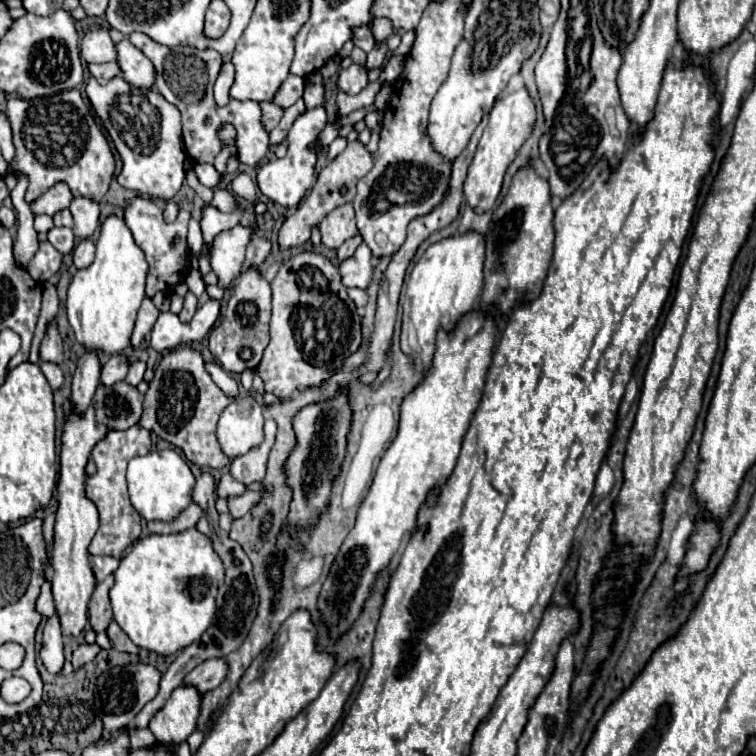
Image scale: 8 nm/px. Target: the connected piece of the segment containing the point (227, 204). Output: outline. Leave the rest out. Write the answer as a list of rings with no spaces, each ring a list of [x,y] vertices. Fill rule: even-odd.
[[[214,189],[212,205],[216,209],[220,209],[222,213],[230,213],[230,211],[236,211],[238,209],[238,203],[236,203],[234,195],[230,191],[226,191],[226,189]]]

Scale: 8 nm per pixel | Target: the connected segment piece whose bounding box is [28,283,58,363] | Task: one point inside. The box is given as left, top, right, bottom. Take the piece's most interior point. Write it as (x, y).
(50, 300)

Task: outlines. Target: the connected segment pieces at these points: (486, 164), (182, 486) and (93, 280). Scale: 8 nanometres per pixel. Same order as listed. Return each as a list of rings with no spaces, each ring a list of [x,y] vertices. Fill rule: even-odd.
[[[522,87],[514,93],[508,93],[494,103],[494,107],[490,111],[488,125],[484,129],[484,135],[482,135],[478,149],[476,149],[476,155],[468,167],[468,177],[464,181],[466,203],[476,213],[484,213],[496,205],[500,191],[502,191],[504,175],[506,175],[510,163],[516,159],[524,141],[532,135],[534,123],[536,123],[536,103],[530,97],[526,87]]]
[[[172,449],[164,451],[150,451],[144,457],[134,457],[128,465],[128,491],[134,509],[146,519],[158,521],[172,521],[192,503],[192,489],[194,489],[194,475],[188,463]]]
[[[110,215],[100,227],[94,263],[86,269],[78,269],[68,287],[68,321],[76,333],[76,339],[86,349],[98,349],[114,355],[122,353],[130,345],[136,313],[144,299],[146,277],[148,261],[144,251],[134,243],[124,219]]]

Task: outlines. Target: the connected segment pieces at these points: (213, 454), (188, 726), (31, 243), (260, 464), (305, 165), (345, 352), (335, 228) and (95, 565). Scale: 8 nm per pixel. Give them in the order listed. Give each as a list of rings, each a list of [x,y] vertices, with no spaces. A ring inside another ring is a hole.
[[[182,343],[176,349],[168,351],[160,361],[154,379],[150,381],[150,389],[146,391],[144,415],[140,419],[140,425],[180,447],[186,459],[194,465],[222,469],[230,463],[230,459],[224,455],[218,443],[216,425],[220,413],[232,403],[232,399],[226,397],[212,381],[204,363],[206,361],[202,353],[190,343]]]
[[[180,685],[172,691],[166,705],[150,719],[150,731],[160,743],[182,743],[196,731],[202,695],[194,685]]]
[[[18,171],[18,185],[10,193],[10,197],[16,207],[16,217],[18,217],[18,237],[14,243],[14,255],[22,267],[26,267],[26,263],[36,255],[40,247],[38,233],[34,229],[34,215],[30,211],[30,205],[24,201],[26,187],[28,187],[28,177],[26,173]]]
[[[266,415],[266,423],[264,423],[264,441],[260,447],[254,447],[252,451],[248,451],[246,455],[240,455],[232,461],[230,465],[230,475],[244,483],[250,485],[254,481],[262,481],[266,475],[266,463],[268,463],[268,453],[274,445],[274,437],[276,437],[276,421],[272,417]]]
[[[322,105],[300,115],[288,133],[288,153],[282,159],[268,161],[258,169],[258,187],[276,205],[294,209],[300,203],[300,199],[304,197],[304,193],[308,189],[312,189],[312,185],[316,181],[316,163],[322,153],[320,133],[326,127],[326,123],[328,123],[328,117],[326,117],[326,109]]]
[[[318,253],[290,257],[272,281],[272,319],[270,343],[256,373],[266,383],[266,393],[290,399],[294,391],[320,387],[344,359],[362,345],[362,323],[354,301],[342,285],[340,271]],[[310,307],[310,309],[300,309]]]
[[[352,203],[340,205],[334,211],[328,213],[328,225],[320,225],[322,233],[322,245],[328,249],[338,249],[346,239],[352,239],[358,235],[358,227],[354,221],[354,209]]]
[[[98,555],[98,557],[92,557],[92,569],[94,569],[94,575],[98,579],[98,583],[102,583],[110,573],[114,573],[120,565],[118,559],[114,557],[106,557],[106,555]]]

